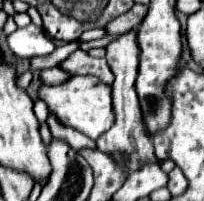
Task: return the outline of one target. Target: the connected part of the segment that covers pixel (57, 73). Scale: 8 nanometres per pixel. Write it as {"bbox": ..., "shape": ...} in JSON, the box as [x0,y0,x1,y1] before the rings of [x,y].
{"bbox":[40,66,70,84],"shape":[[[56,66],[56,68],[46,68],[46,70],[42,70],[40,78],[42,78],[46,84],[60,84],[62,80],[68,80],[70,74],[66,74],[64,70],[60,70],[60,66]]]}

